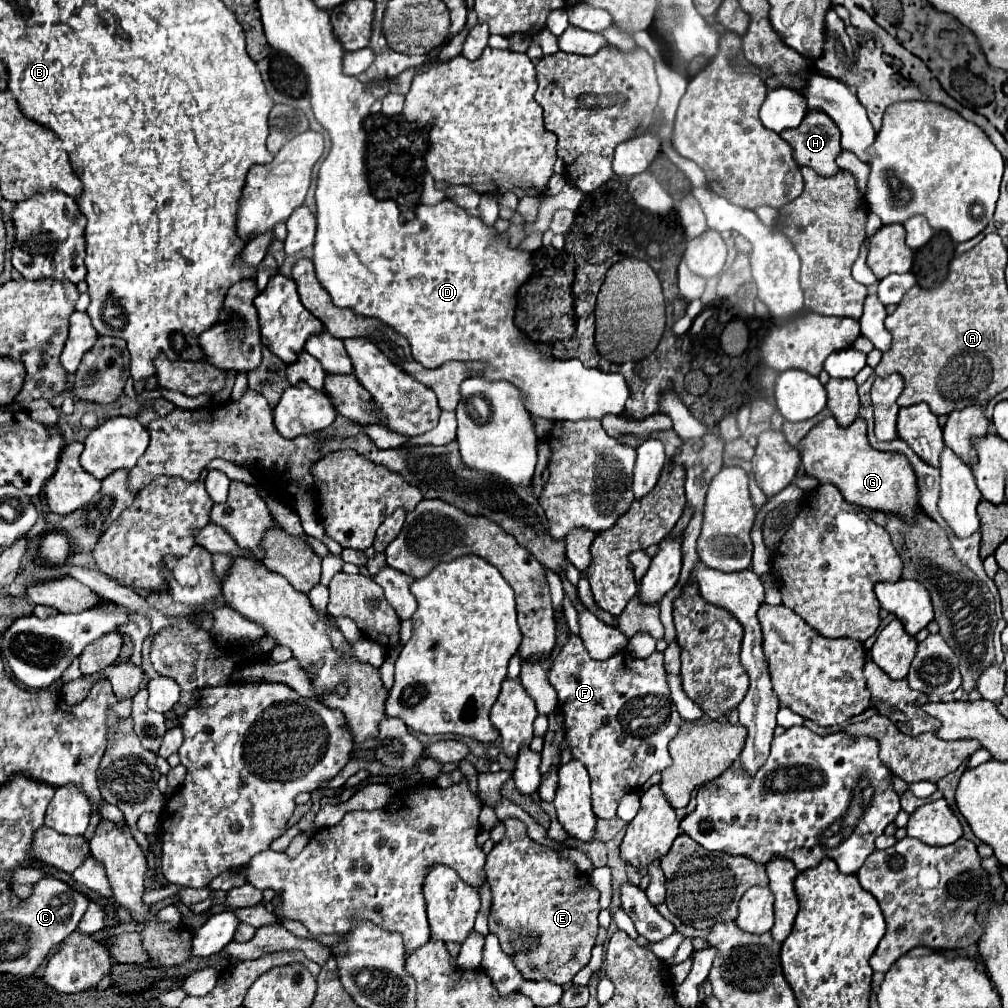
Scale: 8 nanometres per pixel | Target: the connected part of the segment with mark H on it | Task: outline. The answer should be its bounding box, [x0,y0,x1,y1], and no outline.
[779,113,841,177]

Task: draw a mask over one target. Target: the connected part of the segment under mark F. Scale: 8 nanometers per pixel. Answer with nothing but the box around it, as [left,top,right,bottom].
[549,635,681,819]

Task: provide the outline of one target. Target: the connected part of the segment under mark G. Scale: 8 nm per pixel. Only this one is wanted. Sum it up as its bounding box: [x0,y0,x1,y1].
[799,415,919,519]

